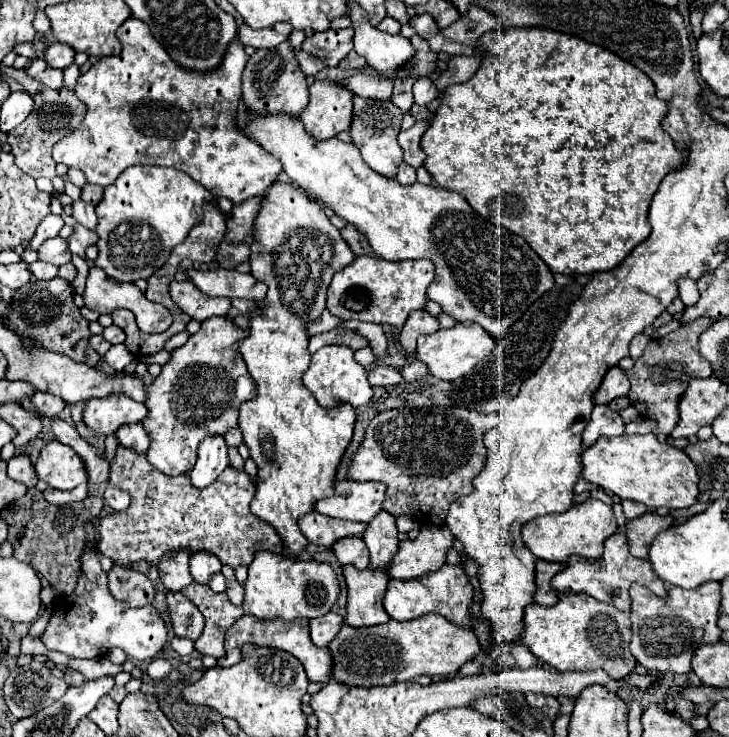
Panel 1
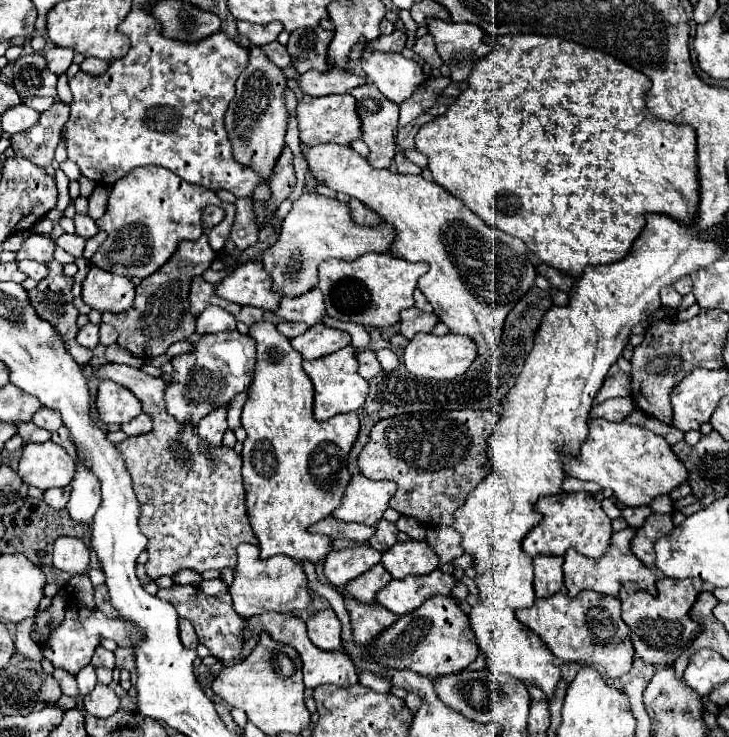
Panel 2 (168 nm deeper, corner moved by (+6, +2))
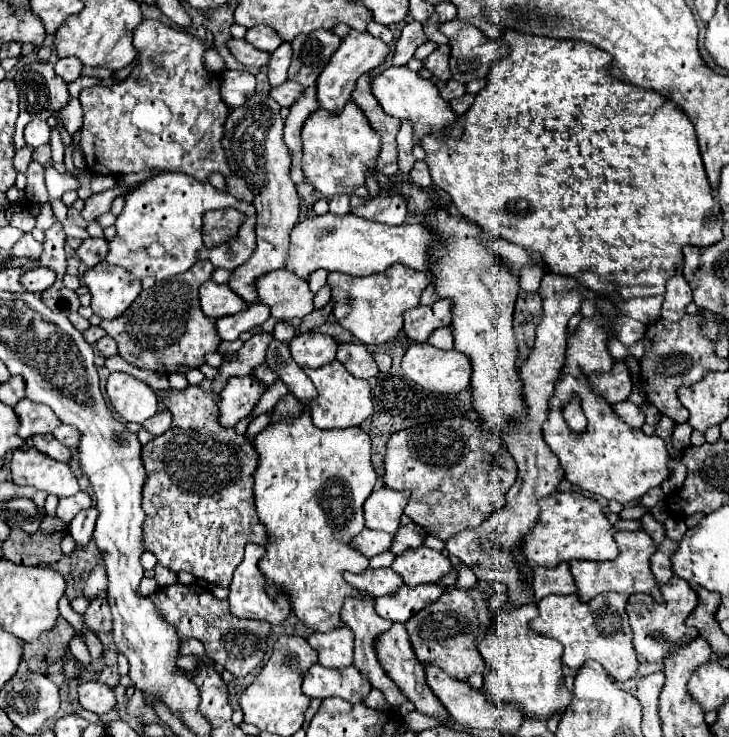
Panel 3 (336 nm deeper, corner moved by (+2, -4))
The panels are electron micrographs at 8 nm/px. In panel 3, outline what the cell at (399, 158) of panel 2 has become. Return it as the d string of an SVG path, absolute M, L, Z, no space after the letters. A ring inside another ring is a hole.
M415 161L415 167L409 173L409 177L419 187L429 187L431 185L431 175L429 175L429 169L427 169L425 161Z

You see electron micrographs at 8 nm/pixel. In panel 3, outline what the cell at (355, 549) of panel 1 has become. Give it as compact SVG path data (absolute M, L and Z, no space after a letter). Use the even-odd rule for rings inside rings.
M381 567L381 569L367 569L363 573L343 573L345 581L361 591L369 591L373 597L381 595L391 595L403 585L403 579L391 569L391 567Z

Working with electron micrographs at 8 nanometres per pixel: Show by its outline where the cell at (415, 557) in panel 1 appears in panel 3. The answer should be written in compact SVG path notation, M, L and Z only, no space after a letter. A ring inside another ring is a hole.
M417 547L397 555L391 563L391 569L401 575L405 585L417 587L425 583L437 583L447 571L451 571L451 561L439 551Z

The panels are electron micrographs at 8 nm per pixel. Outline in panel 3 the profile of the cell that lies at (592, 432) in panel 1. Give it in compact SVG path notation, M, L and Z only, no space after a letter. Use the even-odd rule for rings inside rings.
M631 401L615 403L615 405L613 405L613 411L615 411L615 415L621 417L629 427L639 429L639 427L645 423L645 415L643 415L643 411L641 411L635 403L631 403Z

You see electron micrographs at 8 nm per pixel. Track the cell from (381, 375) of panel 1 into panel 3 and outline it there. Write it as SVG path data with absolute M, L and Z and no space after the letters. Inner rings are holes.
M339 345L337 359L345 363L347 371L359 379L371 379L379 373L377 363L365 345Z

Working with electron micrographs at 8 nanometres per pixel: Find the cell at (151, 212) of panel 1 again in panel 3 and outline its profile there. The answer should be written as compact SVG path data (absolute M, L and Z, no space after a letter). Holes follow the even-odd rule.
M157 173L147 177L139 187L127 191L125 195L125 209L115 221L117 235L109 243L107 263L123 267L135 279L153 277L153 279L167 279L177 273L187 271L195 261L211 259L213 267L223 269L237 269L245 263L255 251L255 207L247 203L239 203L229 193L217 193L209 183L197 183L197 179L189 179L189 175L181 173ZM233 207L245 213L245 221L239 227L239 233L213 247L205 249L201 239L201 217L209 209L225 209Z

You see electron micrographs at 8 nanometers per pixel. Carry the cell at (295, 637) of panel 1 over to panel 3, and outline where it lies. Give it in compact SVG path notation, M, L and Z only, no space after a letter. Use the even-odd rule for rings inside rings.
M313 663L313 667L307 671L307 677L303 679L303 693L319 699L341 697L349 703L361 703L369 691L369 679L365 679L365 675L361 675L355 665L345 667L341 673L339 669L329 669Z

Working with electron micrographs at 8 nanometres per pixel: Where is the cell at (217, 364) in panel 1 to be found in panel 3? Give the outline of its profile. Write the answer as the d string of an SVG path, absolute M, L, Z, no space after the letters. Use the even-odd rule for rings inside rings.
M271 333L253 335L237 353L225 357L213 379L211 393L219 395L231 377L251 377L253 369L265 361L265 349L269 341L273 341Z

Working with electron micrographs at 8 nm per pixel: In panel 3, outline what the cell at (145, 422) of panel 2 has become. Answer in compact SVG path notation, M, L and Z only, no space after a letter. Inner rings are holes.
M167 411L157 413L157 415L149 417L147 421L143 421L143 429L145 429L145 431L149 431L153 437L163 435L169 427L171 427L171 419L169 419L169 413L167 413Z

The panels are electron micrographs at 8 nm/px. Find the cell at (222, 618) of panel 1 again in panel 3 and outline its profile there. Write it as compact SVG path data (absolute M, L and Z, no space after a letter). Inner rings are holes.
M175 583L169 587L157 589L155 593L149 595L149 599L161 609L165 619L169 619L173 627L177 627L181 641L191 639L191 637L199 639L205 645L205 653L215 663L221 663L235 677L247 675L261 663L265 655L265 647L267 647L267 633L271 625L265 621L237 619L235 615L231 615L229 603L215 599L207 587L199 583L193 583L193 585Z

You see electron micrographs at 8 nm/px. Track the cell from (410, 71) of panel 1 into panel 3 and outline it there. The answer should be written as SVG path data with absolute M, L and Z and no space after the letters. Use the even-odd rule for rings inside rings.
M437 45L437 49L423 63L429 71L433 71L433 75L447 81L451 77L451 73L449 73L449 45Z

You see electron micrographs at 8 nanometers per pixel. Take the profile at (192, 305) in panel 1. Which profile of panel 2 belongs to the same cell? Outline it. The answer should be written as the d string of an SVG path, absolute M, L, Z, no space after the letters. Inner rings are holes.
M199 275L199 277L193 277L191 293L189 293L189 303L191 303L191 313L195 313L195 315L201 315L201 311L207 309L209 305L223 307L225 311L229 311L229 313L233 313L233 315L241 311L241 305L217 297L215 287L213 287L209 281L205 281L201 275Z

